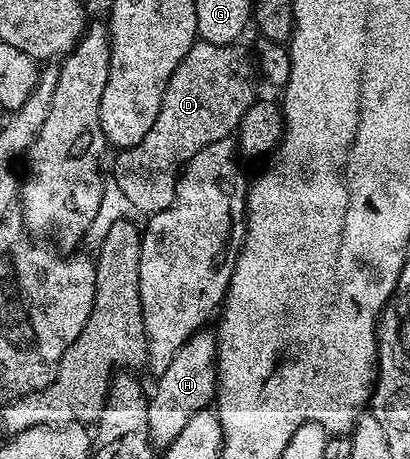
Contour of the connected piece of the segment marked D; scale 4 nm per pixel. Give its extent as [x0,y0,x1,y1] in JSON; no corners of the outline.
[111,42,259,216]

